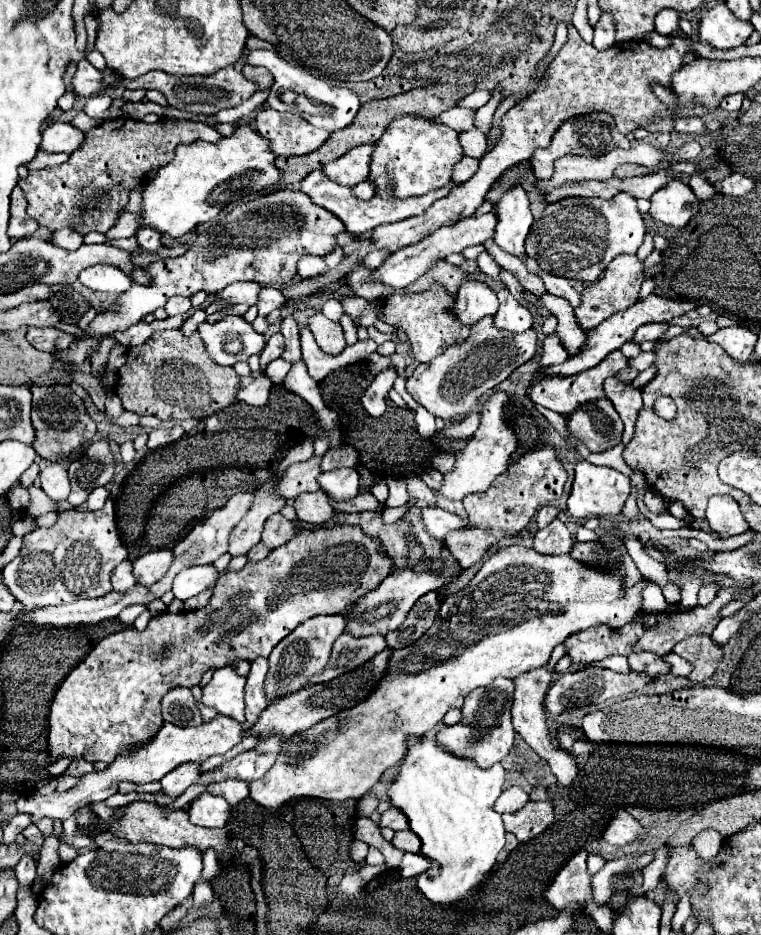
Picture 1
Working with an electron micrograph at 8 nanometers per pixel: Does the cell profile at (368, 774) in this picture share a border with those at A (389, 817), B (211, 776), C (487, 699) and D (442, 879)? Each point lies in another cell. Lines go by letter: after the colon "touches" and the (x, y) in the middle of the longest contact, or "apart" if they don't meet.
A: apart
B: touches (271, 766)
C: touches (483, 686)
D: touches (406, 743)

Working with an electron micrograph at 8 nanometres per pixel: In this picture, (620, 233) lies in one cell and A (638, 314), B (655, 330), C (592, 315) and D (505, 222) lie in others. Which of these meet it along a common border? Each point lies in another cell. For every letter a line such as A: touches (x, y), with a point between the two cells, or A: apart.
A: apart
B: apart
C: touches (615, 258)
D: touches (527, 236)

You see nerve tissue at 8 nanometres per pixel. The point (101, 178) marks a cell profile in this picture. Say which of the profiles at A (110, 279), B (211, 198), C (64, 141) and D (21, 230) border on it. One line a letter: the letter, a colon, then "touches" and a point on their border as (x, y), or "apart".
A: apart
B: touches (187, 144)
C: touches (81, 146)
D: touches (27, 205)

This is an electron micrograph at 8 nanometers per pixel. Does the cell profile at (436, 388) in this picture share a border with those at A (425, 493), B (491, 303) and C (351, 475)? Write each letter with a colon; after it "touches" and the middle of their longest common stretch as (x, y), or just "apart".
A: apart
B: touches (481, 319)
C: apart

